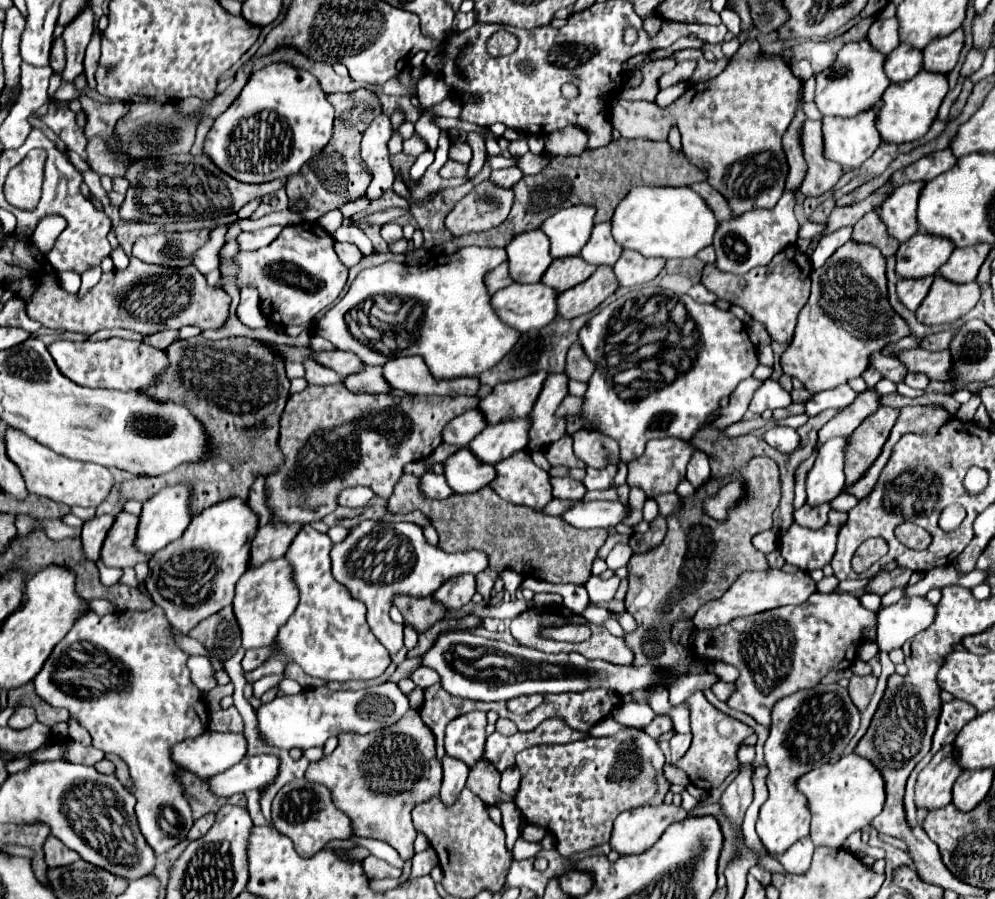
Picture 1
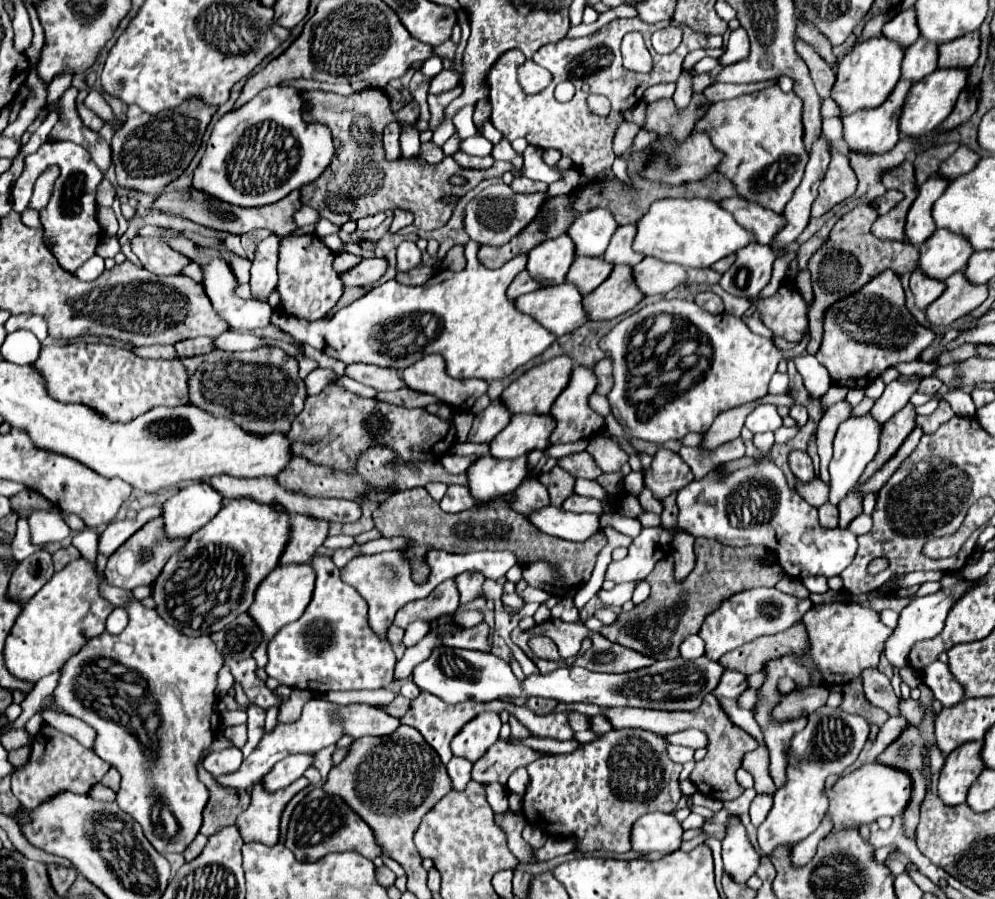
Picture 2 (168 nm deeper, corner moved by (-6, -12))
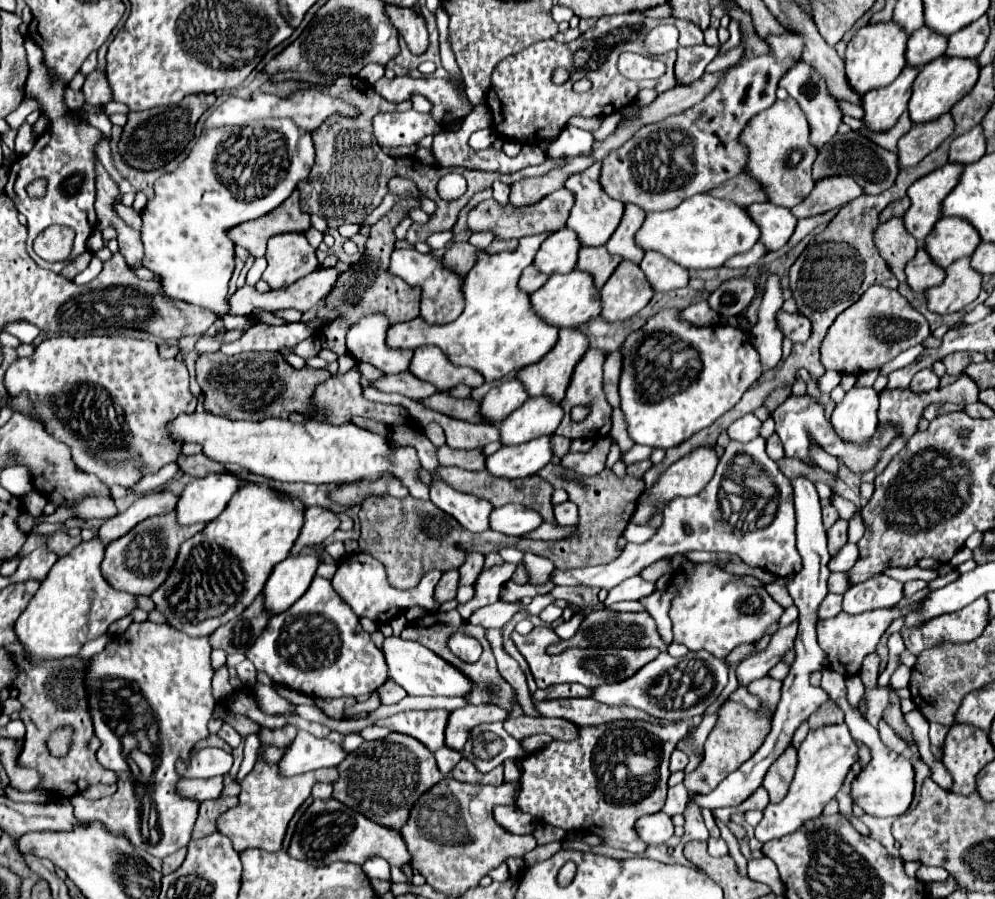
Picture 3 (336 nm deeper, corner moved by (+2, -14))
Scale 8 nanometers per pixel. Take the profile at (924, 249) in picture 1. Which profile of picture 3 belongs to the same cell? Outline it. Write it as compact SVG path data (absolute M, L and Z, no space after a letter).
M941 218L923 244L935 264L947 268L951 262L971 256L979 242L979 232L965 218Z

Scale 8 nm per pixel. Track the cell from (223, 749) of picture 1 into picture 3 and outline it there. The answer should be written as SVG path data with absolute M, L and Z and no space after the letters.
M203 748L189 752L189 764L185 762L177 764L177 772L183 778L213 778L223 776L231 770L233 756L227 754L221 748Z

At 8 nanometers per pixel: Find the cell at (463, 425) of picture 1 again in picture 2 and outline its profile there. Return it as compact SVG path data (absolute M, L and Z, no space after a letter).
M493 400L481 414L475 416L473 428L467 436L467 442L491 442L511 420L511 414L503 408L501 400Z

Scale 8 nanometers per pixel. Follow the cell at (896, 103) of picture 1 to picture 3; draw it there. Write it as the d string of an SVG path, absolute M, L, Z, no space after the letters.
M939 56L923 66L919 76L913 82L913 96L909 100L909 116L911 122L921 124L939 118L941 114L949 112L963 96L971 92L979 78L979 60L977 58L949 58L949 56Z

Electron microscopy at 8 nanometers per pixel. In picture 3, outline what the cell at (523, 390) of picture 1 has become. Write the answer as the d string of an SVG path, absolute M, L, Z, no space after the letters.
M563 328L559 332L559 342L555 344L555 350L551 350L551 354L547 354L547 358L543 358L543 362L539 362L535 366L527 366L527 370L521 370L517 374L517 378L525 384L525 390L529 396L535 398L535 396L547 394L547 396L555 398L555 402L561 402L565 396L565 390L569 386L573 368L583 358L587 348L589 348L589 340L579 328Z

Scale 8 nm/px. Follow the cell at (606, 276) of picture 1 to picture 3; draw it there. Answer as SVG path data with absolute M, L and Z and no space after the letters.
M623 260L601 288L601 316L611 322L627 320L645 308L653 294L655 290L649 286L643 270L635 262Z

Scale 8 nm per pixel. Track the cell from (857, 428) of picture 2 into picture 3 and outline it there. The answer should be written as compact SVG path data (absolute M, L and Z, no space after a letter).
M851 388L835 406L831 422L841 438L863 442L863 438L871 438L871 434L875 434L877 408L879 400L873 388Z

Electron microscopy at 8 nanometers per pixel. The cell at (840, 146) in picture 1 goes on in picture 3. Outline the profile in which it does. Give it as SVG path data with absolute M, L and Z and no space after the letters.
M905 66L891 86L869 90L863 96L865 128L889 130L897 122L897 118L907 110L907 102L911 98L911 84L917 78L917 74L919 74L917 68Z

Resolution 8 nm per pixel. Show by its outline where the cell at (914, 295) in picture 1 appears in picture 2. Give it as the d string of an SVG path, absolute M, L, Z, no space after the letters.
M915 270L911 274L911 282L909 288L915 296L915 304L919 310L925 310L931 302L935 302L935 298L939 298L945 290L945 284L939 280L927 280L927 276L923 276L919 270Z

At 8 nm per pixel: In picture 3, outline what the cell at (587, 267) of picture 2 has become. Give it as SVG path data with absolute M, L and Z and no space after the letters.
M583 246L579 252L579 262L577 262L577 270L589 272L593 274L595 286L601 288L609 276L613 274L613 270L619 266L623 258L609 254L605 246Z

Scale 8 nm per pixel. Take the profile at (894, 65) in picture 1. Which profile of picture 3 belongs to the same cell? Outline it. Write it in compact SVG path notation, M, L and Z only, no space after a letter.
M927 26L915 30L907 42L907 64L923 68L927 62L943 56L947 50L947 36L927 30Z

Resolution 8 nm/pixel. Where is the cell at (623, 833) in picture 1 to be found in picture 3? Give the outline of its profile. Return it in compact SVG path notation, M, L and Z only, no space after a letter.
M657 812L639 818L637 830L643 842L647 842L649 846L657 846L657 844L665 844L673 836L673 822L665 812Z

